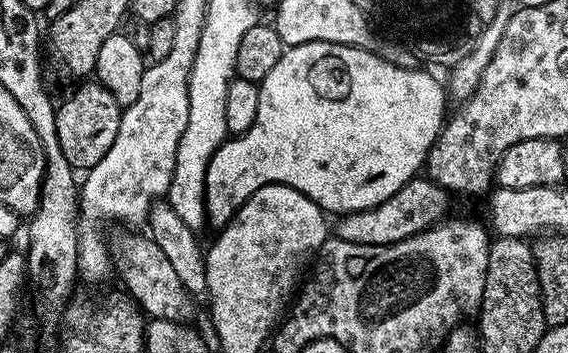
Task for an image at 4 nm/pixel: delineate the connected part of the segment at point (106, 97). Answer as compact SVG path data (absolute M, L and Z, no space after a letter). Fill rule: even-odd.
M96 79L86 80L65 102L56 106L55 135L59 135L59 148L63 151L63 159L71 163L75 171L88 171L107 155L111 143L115 143L115 135L119 135L119 123L123 106Z

